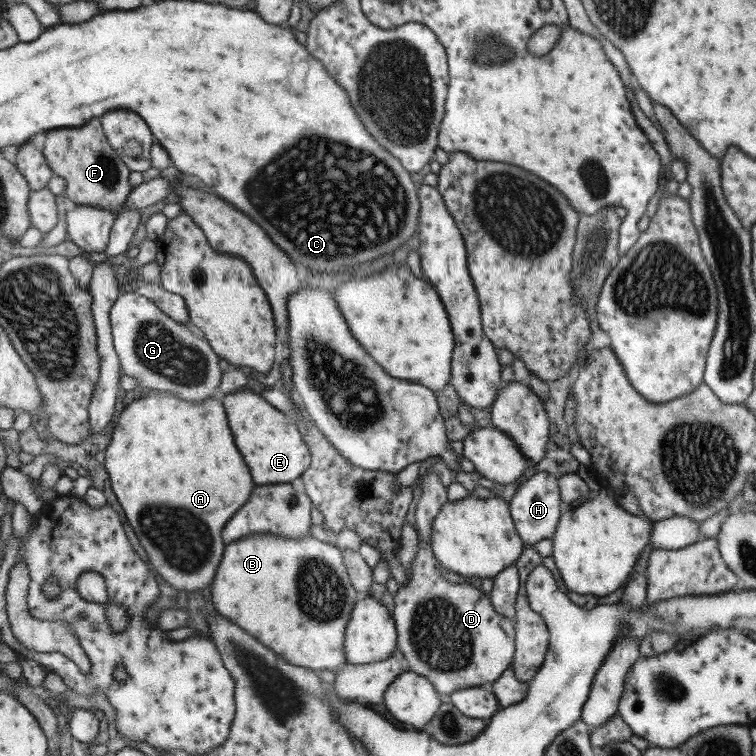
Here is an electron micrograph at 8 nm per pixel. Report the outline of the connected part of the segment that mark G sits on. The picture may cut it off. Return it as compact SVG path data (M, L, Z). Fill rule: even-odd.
M137 291L121 293L110 317L122 372L137 378L141 387L151 391L174 392L179 398L193 402L203 402L220 394L224 375L219 366L221 357L207 338L192 325L170 318L154 299Z

